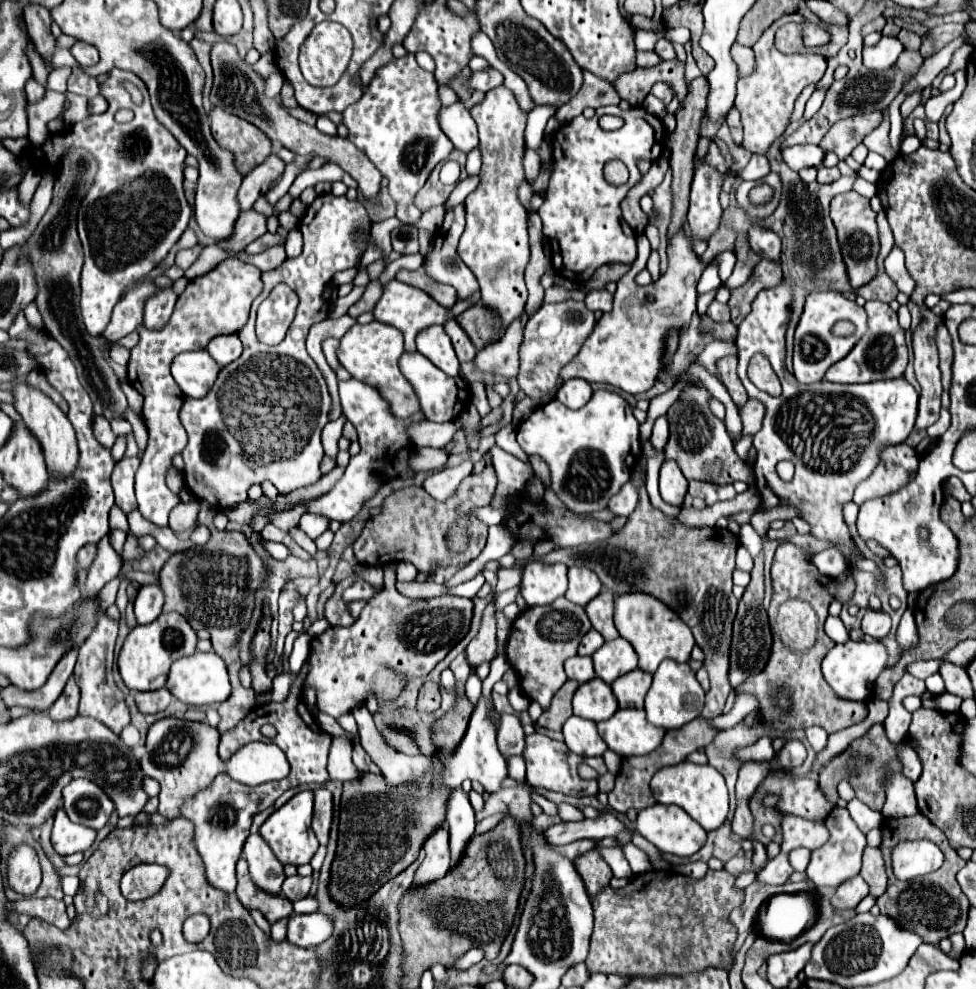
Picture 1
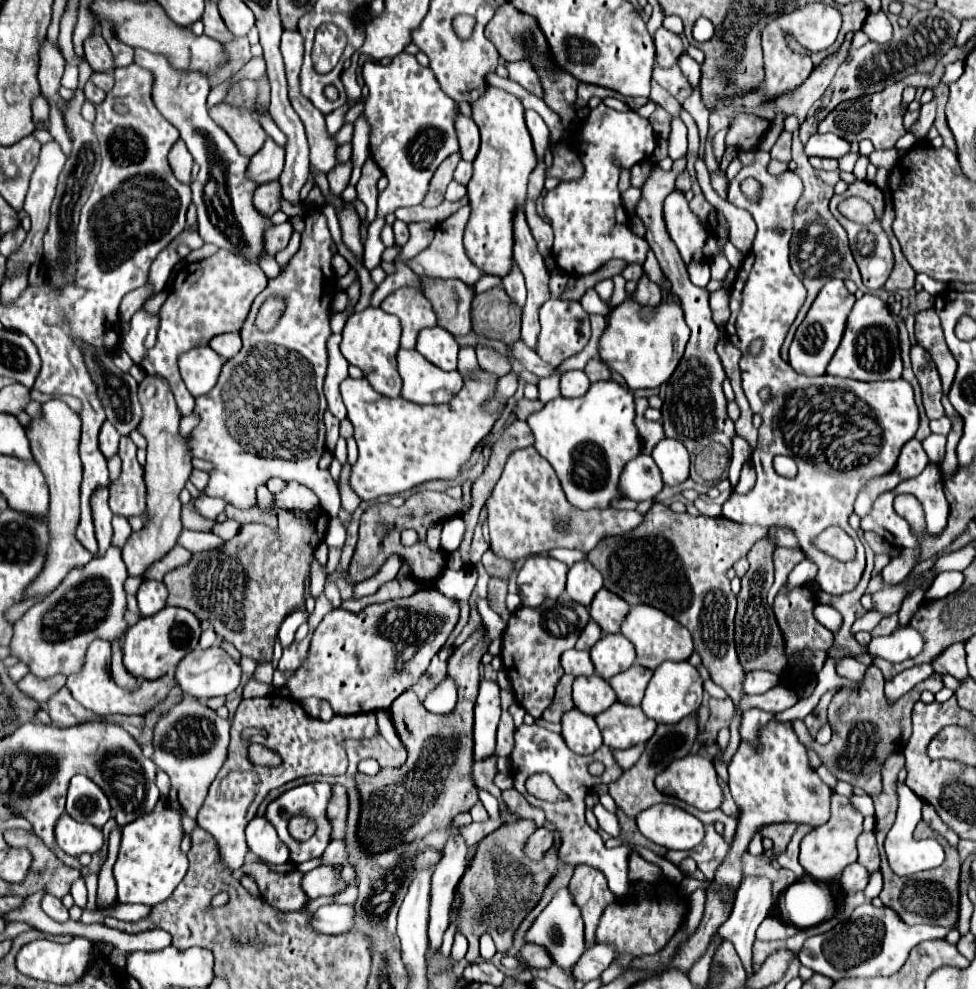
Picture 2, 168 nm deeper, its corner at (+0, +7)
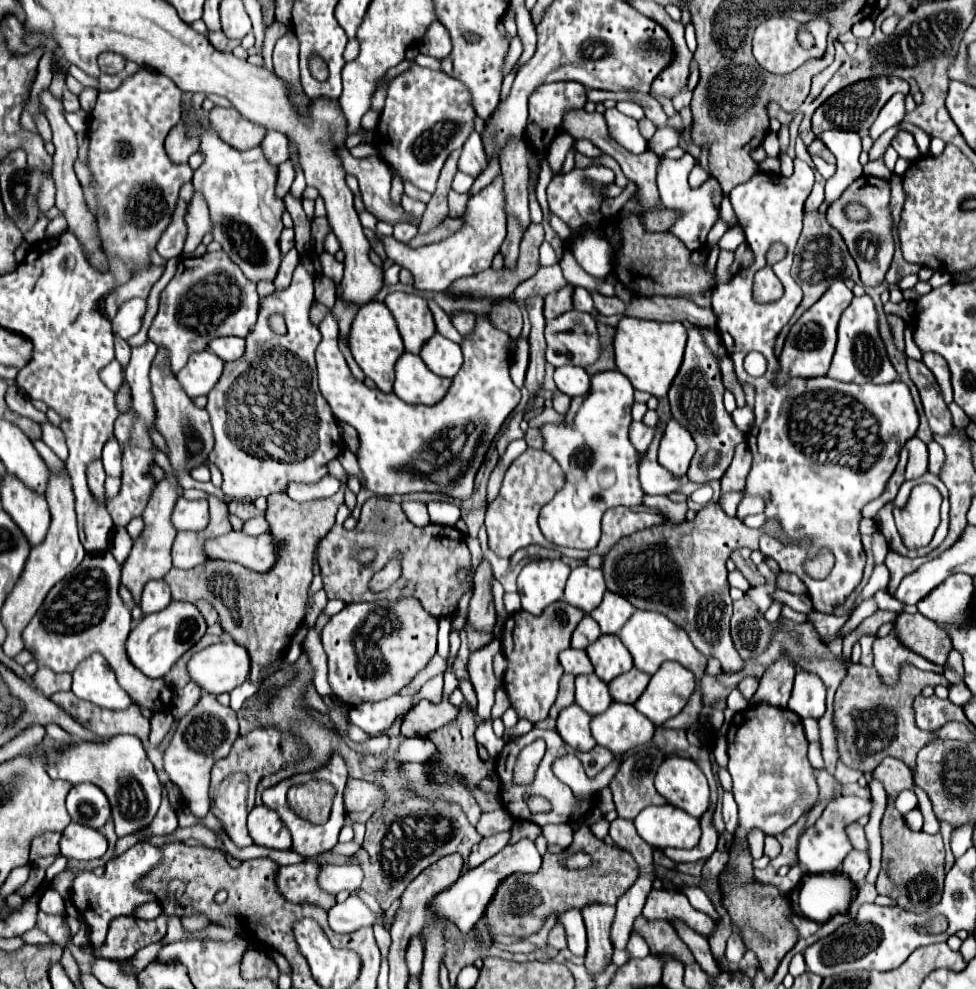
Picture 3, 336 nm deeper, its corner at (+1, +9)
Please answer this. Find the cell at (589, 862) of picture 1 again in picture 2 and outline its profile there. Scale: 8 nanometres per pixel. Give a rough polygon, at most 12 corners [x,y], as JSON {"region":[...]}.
{"region":[[587,864],[575,868],[569,888],[591,948],[597,920],[611,900],[605,876]]}

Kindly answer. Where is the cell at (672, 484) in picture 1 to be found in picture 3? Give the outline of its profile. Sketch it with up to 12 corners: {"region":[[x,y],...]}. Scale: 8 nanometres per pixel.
{"region":[[670,420],[658,462],[684,476],[696,442],[680,422]]}

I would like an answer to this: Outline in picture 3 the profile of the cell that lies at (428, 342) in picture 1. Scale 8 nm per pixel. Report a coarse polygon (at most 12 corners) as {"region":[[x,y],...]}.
{"region":[[434,334],[420,358],[442,378],[454,378],[462,366],[456,342]]}

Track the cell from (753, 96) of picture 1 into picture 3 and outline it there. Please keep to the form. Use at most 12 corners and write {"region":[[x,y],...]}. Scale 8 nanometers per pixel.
{"region":[[768,18],[754,30],[752,54],[772,74],[788,74],[818,46],[798,44],[800,24]]}

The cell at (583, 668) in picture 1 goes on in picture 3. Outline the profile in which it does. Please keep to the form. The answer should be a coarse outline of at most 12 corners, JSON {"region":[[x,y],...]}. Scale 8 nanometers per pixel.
{"region":[[586,650],[560,652],[564,672],[580,676],[594,668]]}

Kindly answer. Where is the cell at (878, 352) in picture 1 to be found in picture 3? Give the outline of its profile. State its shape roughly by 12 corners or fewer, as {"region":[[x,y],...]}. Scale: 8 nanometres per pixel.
{"region":[[870,296],[842,312],[828,376],[888,384],[890,364]]}

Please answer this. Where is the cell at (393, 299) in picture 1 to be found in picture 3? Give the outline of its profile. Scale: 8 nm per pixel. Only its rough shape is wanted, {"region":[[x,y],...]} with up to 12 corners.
{"region":[[392,292],[384,302],[396,320],[406,352],[436,334],[428,302]]}

